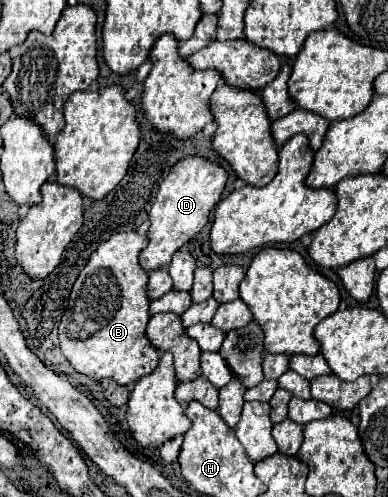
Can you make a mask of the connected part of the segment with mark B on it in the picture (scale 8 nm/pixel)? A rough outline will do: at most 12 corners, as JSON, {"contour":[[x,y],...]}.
{"contour":[[104,241],[80,271],[60,347],[92,379],[130,385],[160,353],[146,337],[150,243]]}

